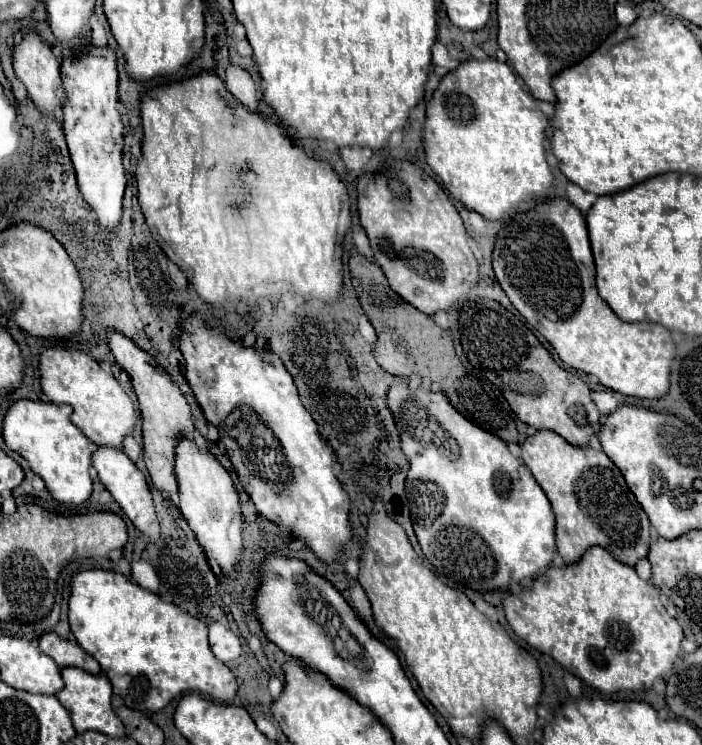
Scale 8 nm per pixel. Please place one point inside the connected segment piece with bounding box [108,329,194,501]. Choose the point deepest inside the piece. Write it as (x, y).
(165, 412)

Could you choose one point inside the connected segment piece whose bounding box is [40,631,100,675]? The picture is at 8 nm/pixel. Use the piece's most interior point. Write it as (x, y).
(64, 652)

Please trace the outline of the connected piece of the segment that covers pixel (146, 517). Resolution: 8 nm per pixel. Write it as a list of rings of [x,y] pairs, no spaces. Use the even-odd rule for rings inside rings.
[[[102,445],[92,453],[92,465],[98,471],[98,477],[102,481],[102,485],[112,493],[112,497],[118,501],[118,505],[122,507],[122,511],[130,517],[130,521],[152,541],[158,539],[160,535],[160,527],[158,527],[158,519],[156,519],[156,511],[154,511],[154,503],[152,503],[152,495],[150,495],[150,487],[146,477],[142,475],[142,471],[138,471],[138,467],[128,459],[128,455],[118,449],[118,447],[108,447]]]

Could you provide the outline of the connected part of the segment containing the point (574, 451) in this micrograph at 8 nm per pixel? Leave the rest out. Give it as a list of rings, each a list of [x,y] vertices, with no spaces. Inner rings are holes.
[[[540,429],[536,431],[536,435],[530,435],[524,439],[524,443],[520,443],[520,457],[548,495],[548,501],[552,503],[552,511],[556,517],[556,547],[566,563],[578,561],[582,553],[592,545],[608,549],[614,559],[626,565],[636,565],[638,559],[648,555],[650,521],[632,491],[628,489],[620,469],[608,459],[606,453],[596,451],[592,447],[572,447],[558,433]]]

